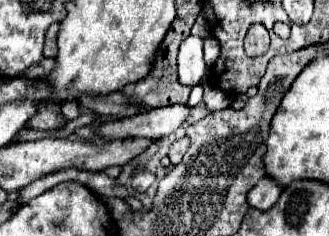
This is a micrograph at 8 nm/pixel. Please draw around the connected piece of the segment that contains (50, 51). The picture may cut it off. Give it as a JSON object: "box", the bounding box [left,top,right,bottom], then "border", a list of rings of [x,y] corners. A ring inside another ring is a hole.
{"box":[45,24,59,58],"border":[[[51,24],[45,36],[45,56],[47,58],[55,58],[57,56],[57,32],[59,32],[59,24]]]}

